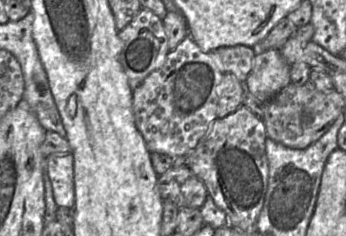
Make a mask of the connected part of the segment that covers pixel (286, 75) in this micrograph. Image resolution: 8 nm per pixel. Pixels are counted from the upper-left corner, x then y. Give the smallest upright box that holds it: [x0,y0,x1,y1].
[245,49,290,102]

